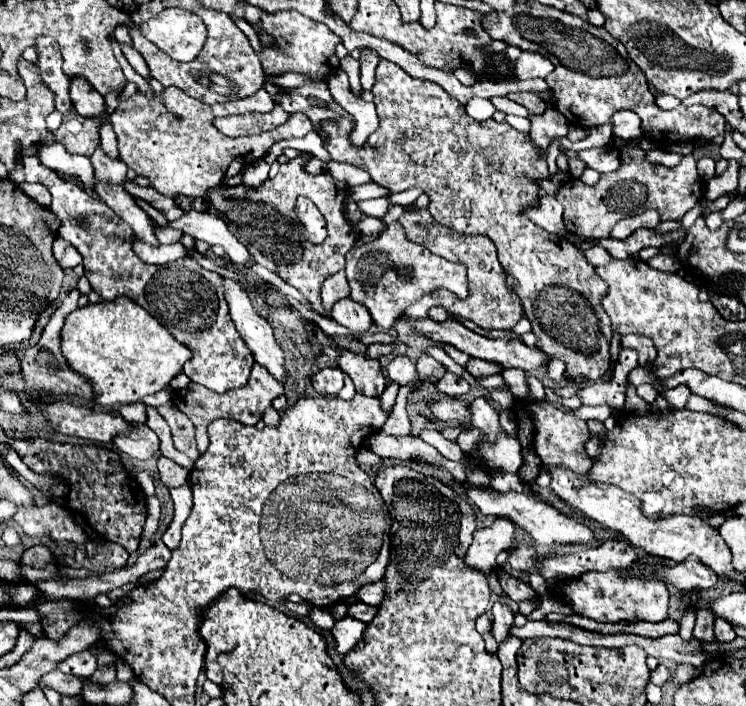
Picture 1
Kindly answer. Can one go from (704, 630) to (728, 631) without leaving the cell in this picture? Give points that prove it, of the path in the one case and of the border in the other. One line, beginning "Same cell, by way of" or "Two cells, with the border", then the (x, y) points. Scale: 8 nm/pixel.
Two cells, with the border (717, 618), (714, 624), (714, 630), (718, 642)

